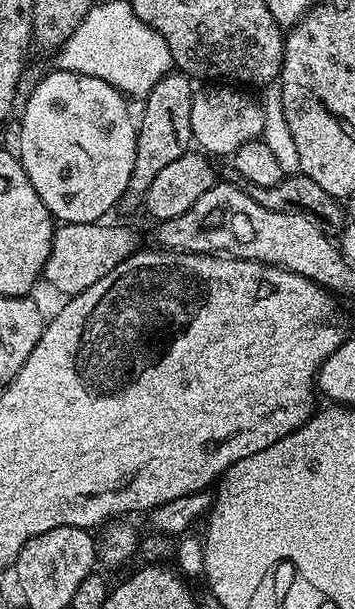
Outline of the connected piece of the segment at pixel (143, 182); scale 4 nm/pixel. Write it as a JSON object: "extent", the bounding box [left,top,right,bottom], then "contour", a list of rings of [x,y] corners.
{"extent":[125,70,196,204],"contour":[[[172,70],[152,88],[144,98],[142,120],[137,121],[136,162],[132,170],[130,187],[126,189],[125,203],[134,204],[145,197],[152,178],[164,170],[164,166],[176,162],[186,152],[191,151],[194,139],[192,132],[192,104],[196,93],[191,77]]]}

